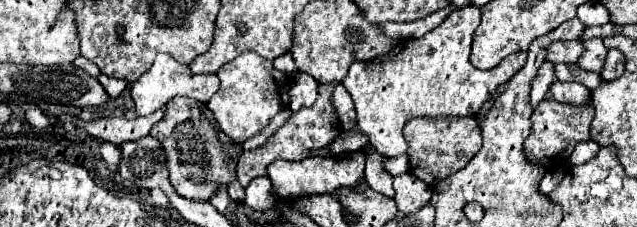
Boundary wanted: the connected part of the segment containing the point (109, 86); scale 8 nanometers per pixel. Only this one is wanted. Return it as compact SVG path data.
M100 74L98 76L98 80L100 80L100 84L104 86L104 90L110 94L110 98L118 98L120 96L120 92L126 88L126 80L122 80L122 78L110 78L110 76L104 76L104 74Z

